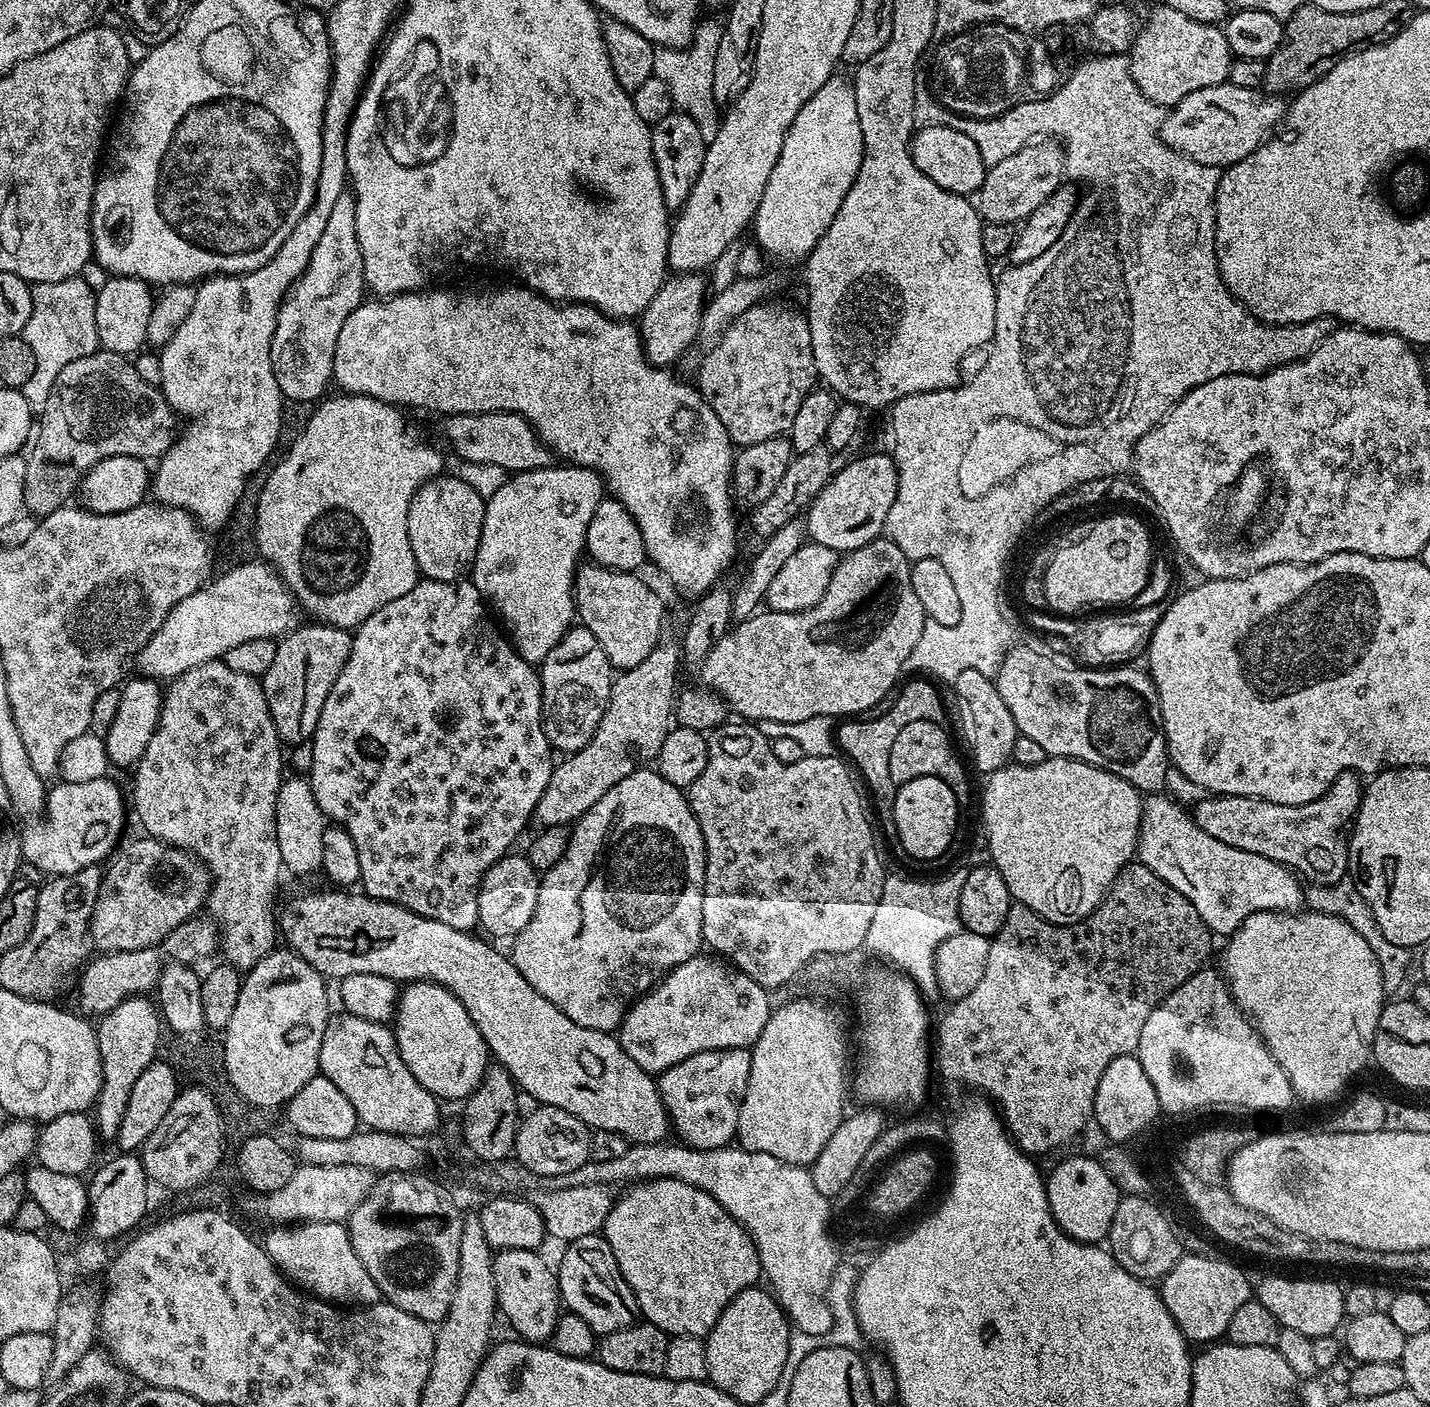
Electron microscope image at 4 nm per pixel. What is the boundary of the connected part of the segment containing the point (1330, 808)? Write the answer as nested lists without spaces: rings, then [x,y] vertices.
[[[1343,772],[1314,802],[1302,803],[1298,806],[1285,806],[1282,803],[1266,802],[1265,799],[1244,795],[1204,796],[1193,805],[1192,817],[1196,825],[1206,831],[1206,834],[1210,834],[1212,838],[1217,838],[1220,842],[1225,842],[1228,846],[1270,858],[1271,861],[1291,868],[1309,883],[1334,885],[1345,879],[1350,870],[1348,846],[1344,837],[1342,838],[1341,831],[1343,829],[1345,831],[1351,825],[1360,808],[1364,789],[1360,780],[1361,777],[1355,772]]]

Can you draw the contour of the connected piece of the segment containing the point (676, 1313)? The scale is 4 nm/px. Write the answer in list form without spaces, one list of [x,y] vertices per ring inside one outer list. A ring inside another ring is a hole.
[[[658,1176],[653,1180],[641,1180],[625,1188],[628,1189],[626,1189],[621,1196],[619,1193],[619,1195],[615,1197],[612,1209],[608,1217],[604,1220],[602,1235],[614,1254],[614,1262],[618,1262],[618,1270],[622,1274],[622,1278],[626,1278],[626,1282],[634,1294],[639,1315],[643,1317],[647,1323],[658,1326],[663,1332],[667,1332],[669,1337],[707,1337],[708,1331],[712,1329],[714,1322],[718,1322],[722,1310],[726,1310],[728,1303],[742,1290],[753,1287],[753,1285],[761,1279],[762,1273],[760,1271],[758,1250],[754,1246],[752,1239],[749,1238],[748,1231],[744,1229],[713,1196],[706,1194],[706,1190],[698,1190],[698,1186],[690,1186],[686,1182],[678,1182],[674,1178]]]

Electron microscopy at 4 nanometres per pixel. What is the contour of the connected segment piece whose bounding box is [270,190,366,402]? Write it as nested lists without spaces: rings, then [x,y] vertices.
[[[346,190],[342,198],[334,202],[330,222],[326,222],[326,230],[322,230],[322,238],[318,238],[318,246],[314,246],[306,270],[285,296],[276,319],[270,358],[274,378],[285,401],[319,401],[329,391],[328,384],[330,388],[333,383],[338,330],[342,330],[342,322],[354,314],[365,296],[364,267],[356,237],[356,198]]]

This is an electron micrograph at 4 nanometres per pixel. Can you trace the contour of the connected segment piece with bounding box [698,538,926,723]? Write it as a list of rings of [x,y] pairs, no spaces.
[[[877,538],[871,540],[866,546],[858,550],[841,555],[836,562],[836,570],[832,575],[832,580],[828,583],[826,594],[813,608],[807,608],[801,612],[774,612],[771,610],[760,610],[748,620],[737,623],[729,627],[728,633],[719,640],[710,650],[710,654],[704,659],[704,663],[699,665],[699,683],[703,687],[713,691],[723,698],[725,704],[737,717],[748,722],[757,722],[762,719],[773,719],[778,723],[805,722],[806,718],[813,718],[819,715],[826,715],[833,718],[852,718],[857,714],[863,714],[870,710],[880,700],[889,695],[887,693],[892,687],[897,687],[896,679],[900,672],[906,669],[906,658],[914,654],[914,646],[922,638],[922,630],[926,626],[926,617],[922,604],[918,602],[917,595],[914,594],[914,586],[910,582],[910,570],[913,561],[902,552],[893,542],[887,538]]]

